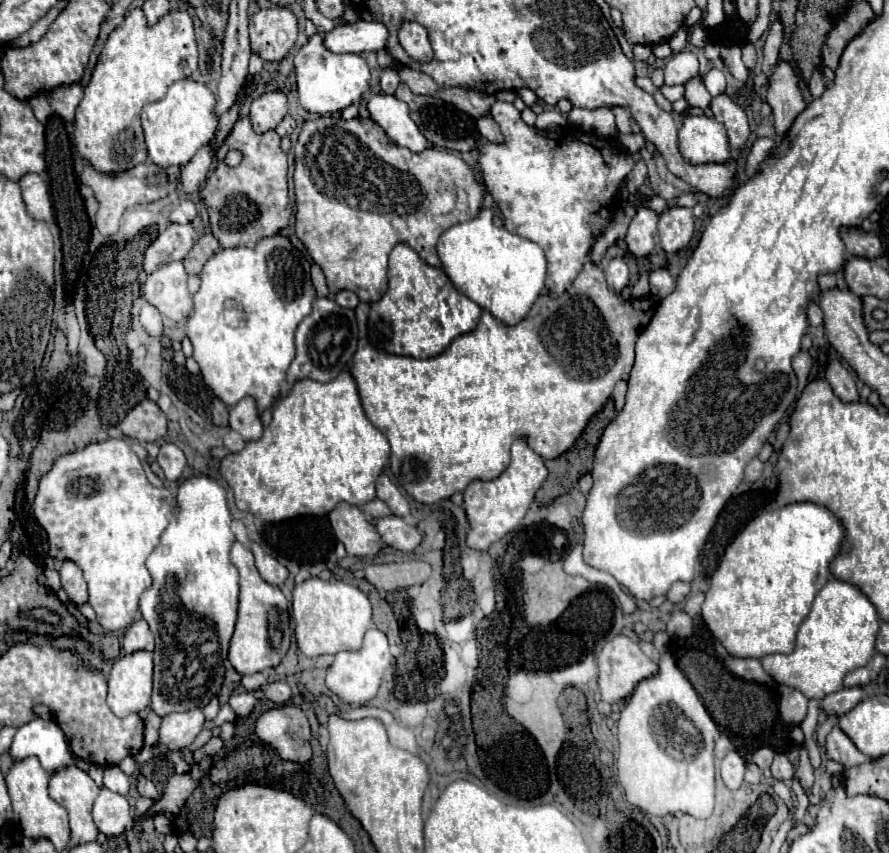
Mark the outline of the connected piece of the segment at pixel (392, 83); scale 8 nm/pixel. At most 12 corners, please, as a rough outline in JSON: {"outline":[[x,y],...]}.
{"outline":[[394,64],[382,72],[380,86],[392,94],[400,84],[402,64]]}

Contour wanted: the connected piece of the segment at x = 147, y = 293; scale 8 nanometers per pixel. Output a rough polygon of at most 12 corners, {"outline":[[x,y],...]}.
{"outline":[[182,262],[148,274],[142,296],[170,320],[192,312]]}

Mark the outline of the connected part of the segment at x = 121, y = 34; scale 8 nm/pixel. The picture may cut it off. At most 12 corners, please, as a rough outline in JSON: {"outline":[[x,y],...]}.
{"outline":[[128,12],[76,108],[100,172],[146,162],[140,112],[198,68],[192,18]]}

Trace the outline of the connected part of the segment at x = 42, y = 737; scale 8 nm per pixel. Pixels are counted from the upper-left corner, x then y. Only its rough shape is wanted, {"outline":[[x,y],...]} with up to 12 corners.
{"outline":[[34,718],[10,746],[16,760],[36,756],[46,772],[72,764],[56,722]]}

